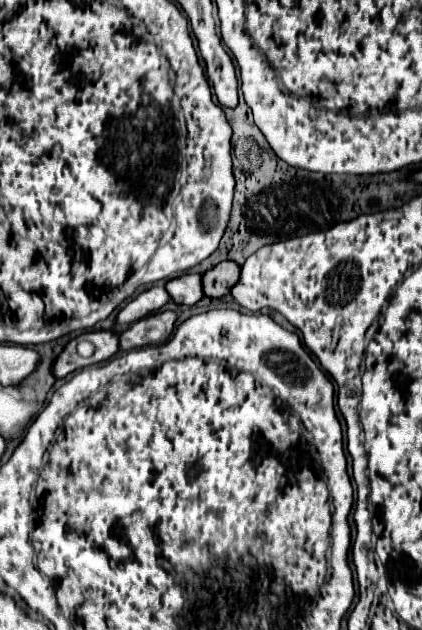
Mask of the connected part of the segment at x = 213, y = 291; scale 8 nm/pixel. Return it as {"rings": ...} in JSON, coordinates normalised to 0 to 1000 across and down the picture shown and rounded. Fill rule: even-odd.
{"rings":[[[524,416],[509,425],[491,429],[481,435],[486,467],[500,473],[524,473],[524,470],[543,467],[552,451],[562,451],[562,444],[566,444],[566,429],[571,425],[552,416]]]}

